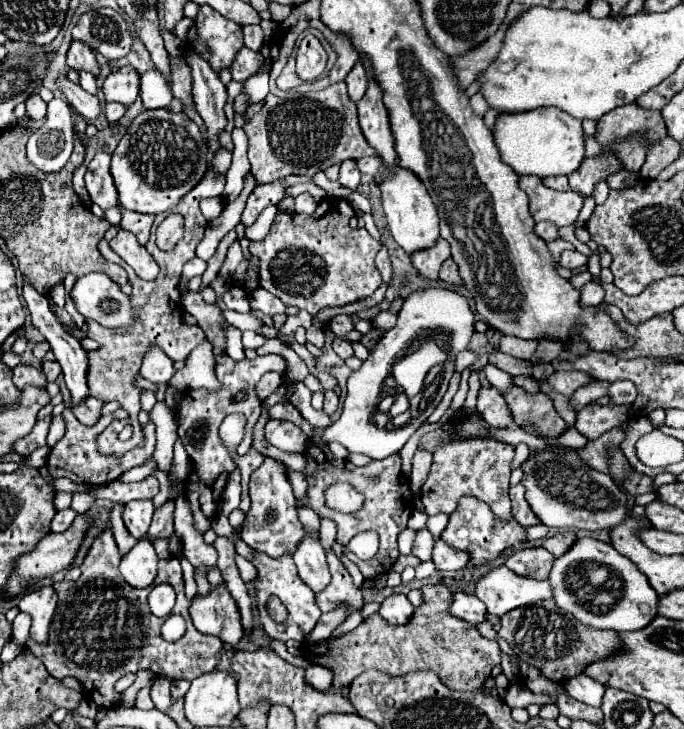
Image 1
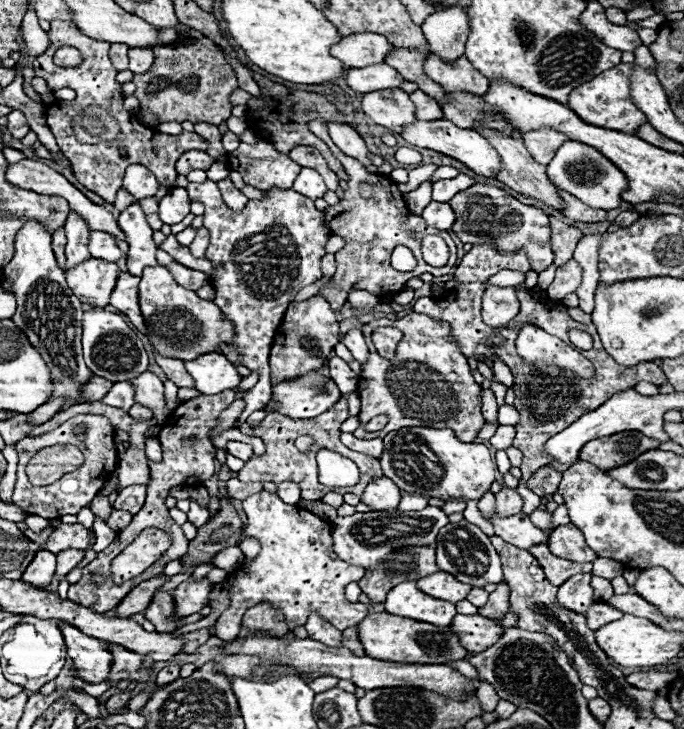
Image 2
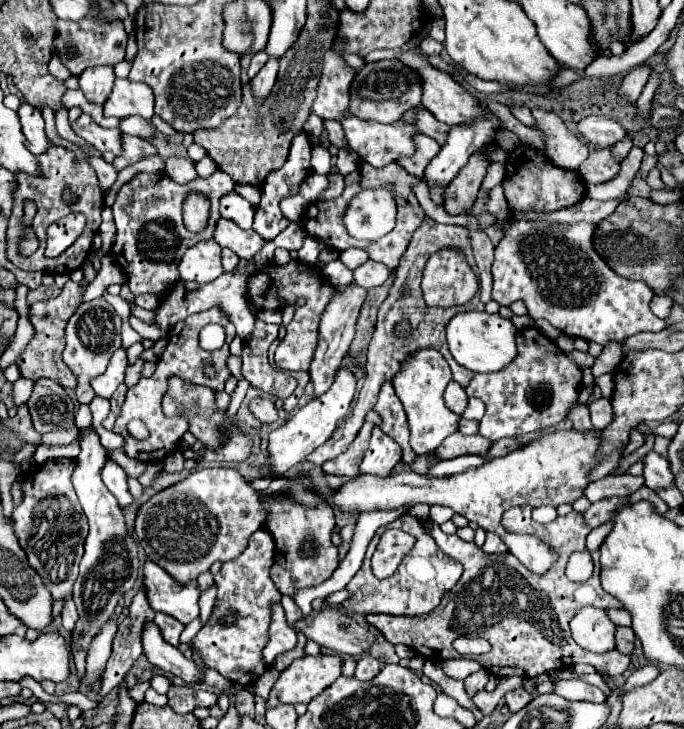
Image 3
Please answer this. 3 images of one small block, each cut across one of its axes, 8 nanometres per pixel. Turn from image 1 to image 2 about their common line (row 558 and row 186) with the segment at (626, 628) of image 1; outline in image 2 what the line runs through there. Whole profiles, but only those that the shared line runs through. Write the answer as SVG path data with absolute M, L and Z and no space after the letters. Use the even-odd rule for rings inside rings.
M568 140L564 146L558 148L556 156L548 164L548 178L556 188L562 188L582 200L584 204L590 204L590 208L598 210L616 210L622 202L622 192L626 188L626 176L602 156L596 148L590 148L588 144L578 144Z

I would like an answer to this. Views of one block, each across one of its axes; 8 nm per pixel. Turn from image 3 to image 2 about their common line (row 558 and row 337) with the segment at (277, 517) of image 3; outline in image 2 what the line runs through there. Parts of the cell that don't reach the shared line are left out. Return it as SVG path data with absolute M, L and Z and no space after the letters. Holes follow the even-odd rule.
M312 296L302 302L290 302L290 306L284 314L284 320L276 330L274 344L270 350L272 382L290 380L290 378L296 378L304 372L322 368L338 342L340 342L338 322L336 322L334 310L330 308L326 298Z

